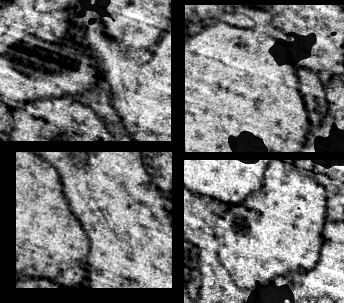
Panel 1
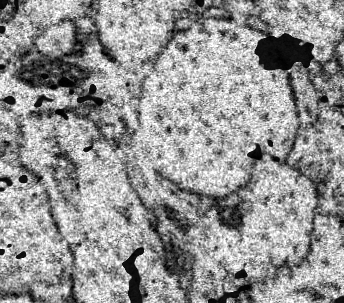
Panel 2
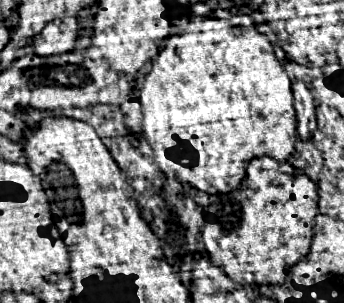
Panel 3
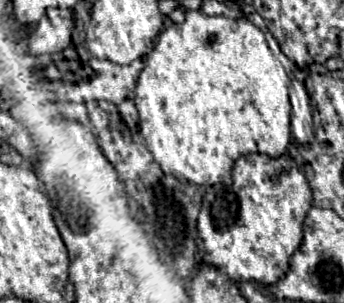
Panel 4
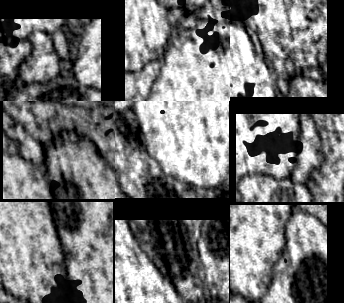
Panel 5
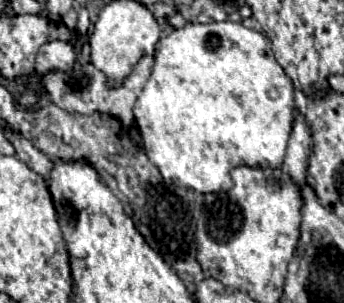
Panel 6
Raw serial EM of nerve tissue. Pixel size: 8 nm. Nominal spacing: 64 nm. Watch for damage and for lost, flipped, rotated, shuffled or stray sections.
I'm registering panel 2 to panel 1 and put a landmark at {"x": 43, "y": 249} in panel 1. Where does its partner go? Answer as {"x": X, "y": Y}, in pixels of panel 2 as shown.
{"x": 27, "y": 265}

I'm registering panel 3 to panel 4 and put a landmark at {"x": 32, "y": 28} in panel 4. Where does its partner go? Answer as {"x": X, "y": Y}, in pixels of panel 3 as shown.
{"x": 36, "y": 34}

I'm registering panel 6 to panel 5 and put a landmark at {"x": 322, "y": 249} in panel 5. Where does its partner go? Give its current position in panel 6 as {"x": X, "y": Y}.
{"x": 339, "y": 247}

